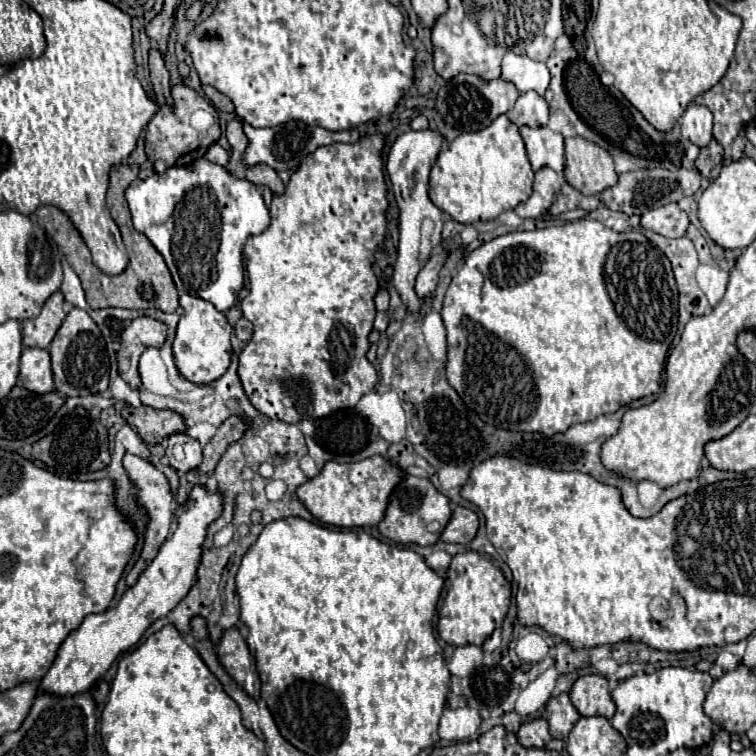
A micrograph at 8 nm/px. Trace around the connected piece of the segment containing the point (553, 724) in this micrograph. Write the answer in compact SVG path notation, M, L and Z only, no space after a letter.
M559 694L557 698L551 698L545 706L545 716L549 722L551 736L557 740L567 740L569 732L581 718L569 700L569 694Z

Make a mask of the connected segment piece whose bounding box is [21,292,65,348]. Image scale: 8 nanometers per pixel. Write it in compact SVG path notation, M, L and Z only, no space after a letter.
M55 292L47 298L41 314L35 320L21 322L23 330L23 346L27 348L47 348L53 340L55 332L59 330L61 322L65 318L63 312L63 294Z

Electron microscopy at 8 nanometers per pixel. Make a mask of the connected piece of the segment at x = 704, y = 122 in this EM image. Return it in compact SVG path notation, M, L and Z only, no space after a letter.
M695 102L689 104L685 114L681 116L681 134L689 138L699 148L707 146L711 142L711 126L713 126L713 114L709 108L699 106Z

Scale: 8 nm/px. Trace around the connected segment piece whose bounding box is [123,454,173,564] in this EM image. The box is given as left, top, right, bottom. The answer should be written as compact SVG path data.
M125 454L123 466L125 466L125 470L129 472L131 480L137 484L137 488L141 490L139 502L141 502L141 504L147 508L147 512L149 512L149 524L147 524L145 544L143 544L143 550L141 550L141 560L143 560L145 564L151 564L153 558L157 556L161 544L167 540L169 530L171 530L171 522L173 522L171 500L173 500L173 494L171 494L171 488L169 488L169 482L167 482L165 474L163 474L161 470L157 470L149 460L143 460L143 458L133 456L133 454Z

